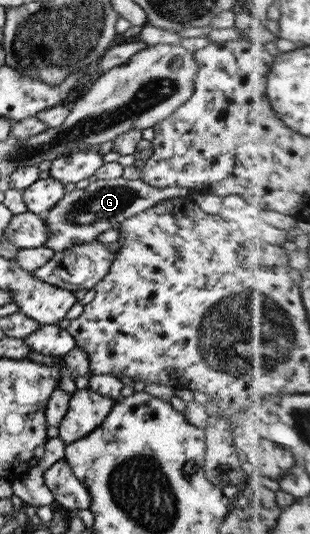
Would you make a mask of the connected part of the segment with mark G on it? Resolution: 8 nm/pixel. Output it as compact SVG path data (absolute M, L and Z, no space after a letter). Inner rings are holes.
M121 176L112 180L96 180L90 182L86 188L76 188L72 192L65 192L52 209L42 215L50 236L43 247L56 253L75 245L89 244L97 236L118 226L130 216L172 198L182 198L189 195L189 190L180 187L155 188L140 180L124 180Z

